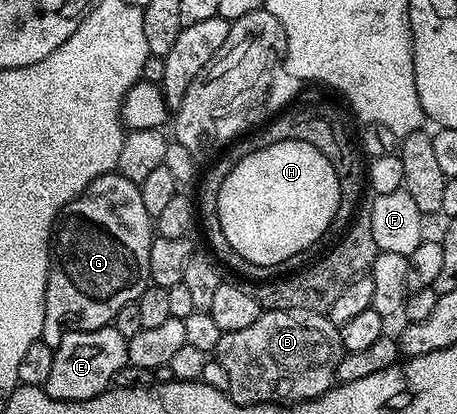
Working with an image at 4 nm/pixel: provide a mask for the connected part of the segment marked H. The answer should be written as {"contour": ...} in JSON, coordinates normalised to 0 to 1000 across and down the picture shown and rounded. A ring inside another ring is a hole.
{"contour":[[[600,345],[538,374],[538,384],[523,389],[512,413],[495,423],[473,473],[473,507],[486,539],[486,568],[495,568],[495,587],[503,587],[503,597],[512,597],[530,626],[558,640],[602,645],[652,618],[663,601],[678,599],[709,560],[726,553],[726,534],[744,507],[746,430],[722,384],[713,384],[696,355],[678,355],[678,345]]]}

